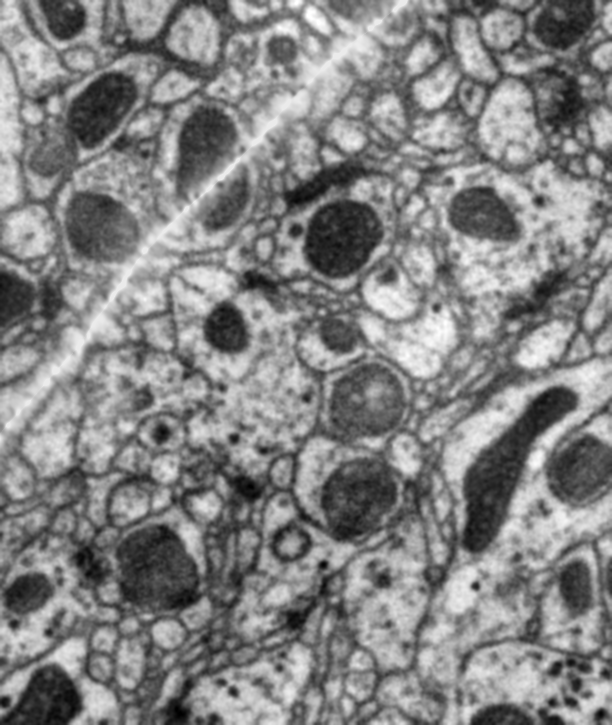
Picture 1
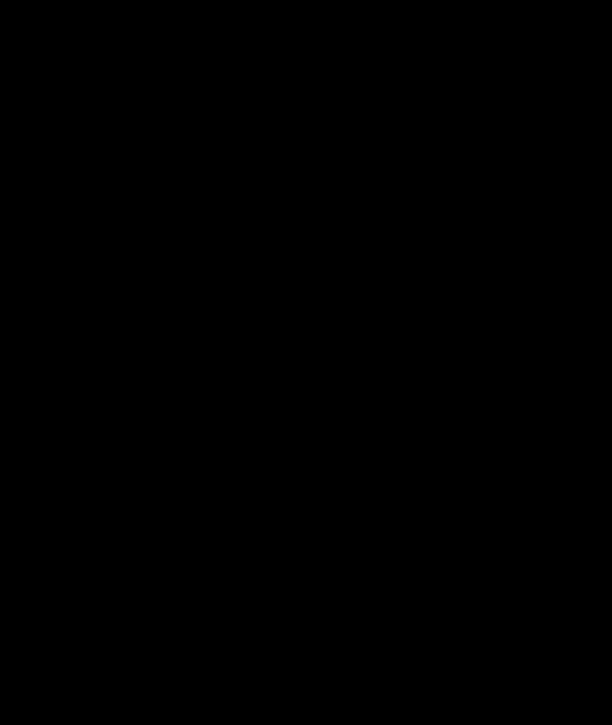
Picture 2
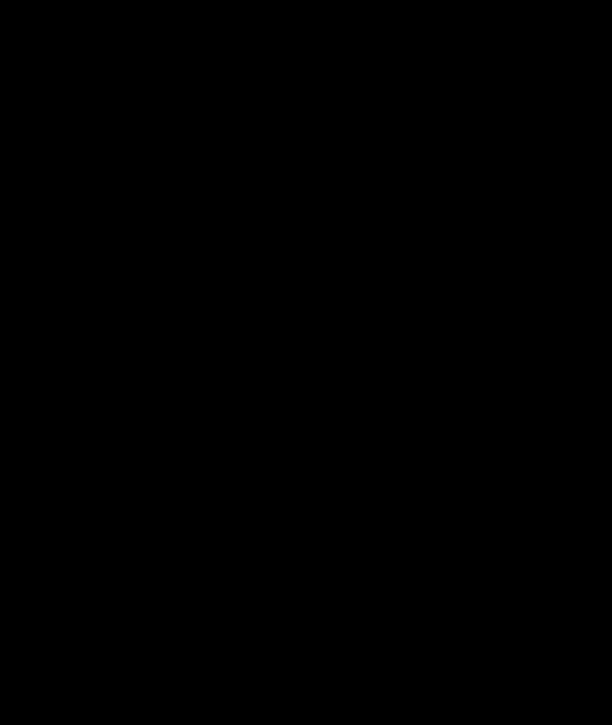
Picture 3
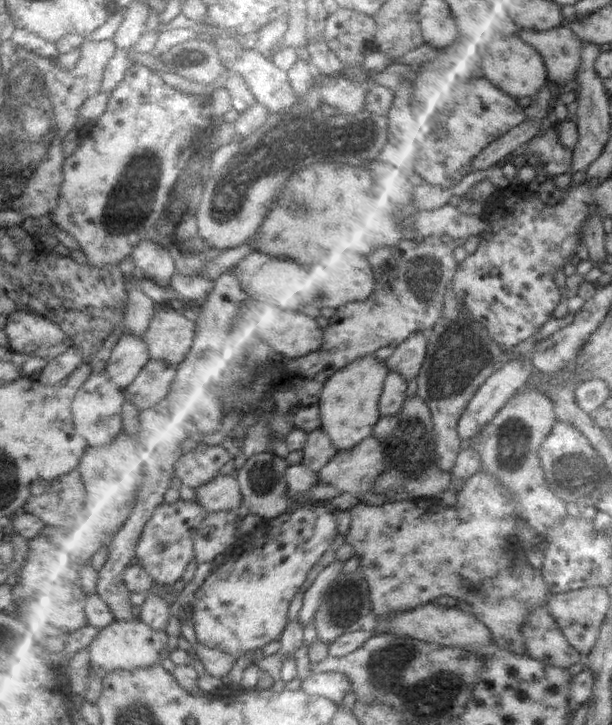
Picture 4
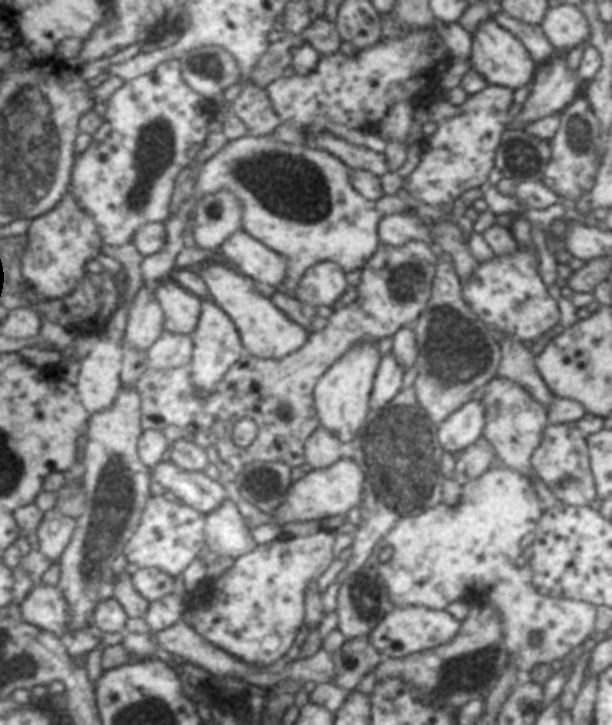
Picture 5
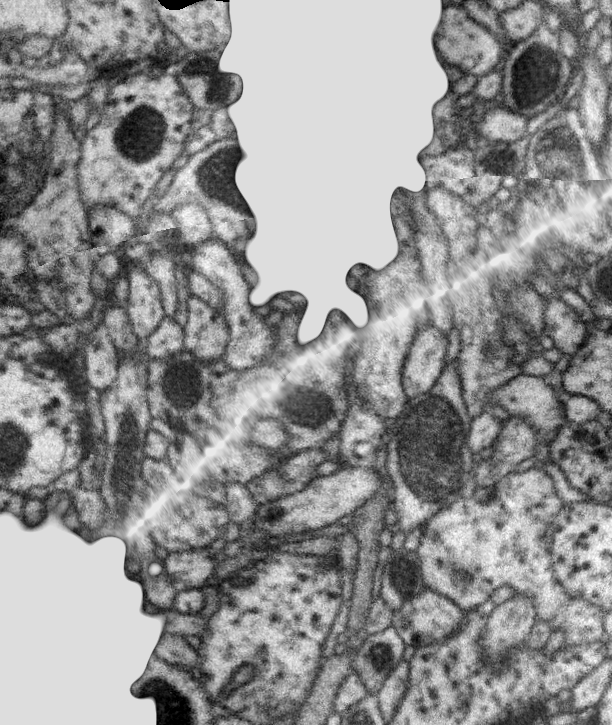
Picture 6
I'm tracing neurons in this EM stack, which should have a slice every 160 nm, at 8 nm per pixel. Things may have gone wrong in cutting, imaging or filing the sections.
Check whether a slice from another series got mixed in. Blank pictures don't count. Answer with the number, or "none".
none

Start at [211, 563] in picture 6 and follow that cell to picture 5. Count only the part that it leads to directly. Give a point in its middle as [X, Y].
[154, 584]

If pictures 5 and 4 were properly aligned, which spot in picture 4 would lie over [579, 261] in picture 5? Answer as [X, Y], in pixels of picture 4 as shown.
[585, 255]

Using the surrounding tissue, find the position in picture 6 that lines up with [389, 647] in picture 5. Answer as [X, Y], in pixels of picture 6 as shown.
[420, 641]

